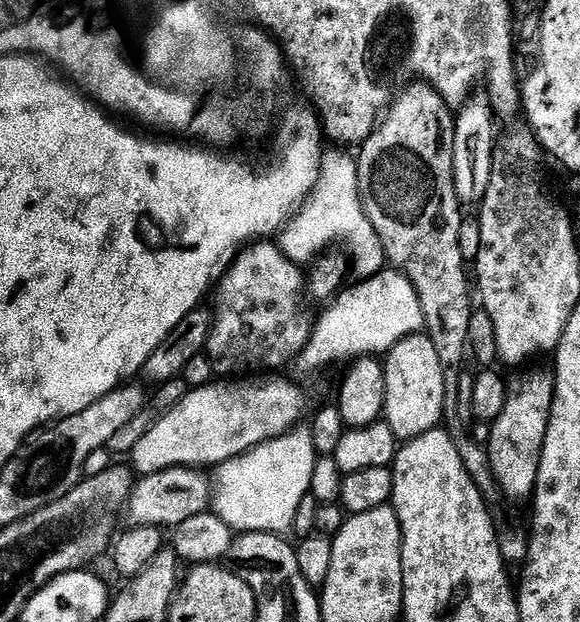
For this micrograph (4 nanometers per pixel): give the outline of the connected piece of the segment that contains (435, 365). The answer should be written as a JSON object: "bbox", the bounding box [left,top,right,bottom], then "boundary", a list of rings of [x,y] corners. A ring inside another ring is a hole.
{"bbox":[381,331,445,443],"boundary":[[[422,331],[400,339],[400,343],[385,354],[382,370],[384,397],[381,416],[399,442],[405,443],[439,428],[445,411],[445,381],[432,339]]]}

